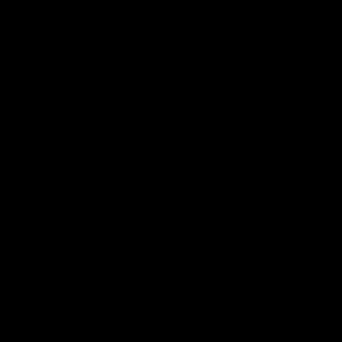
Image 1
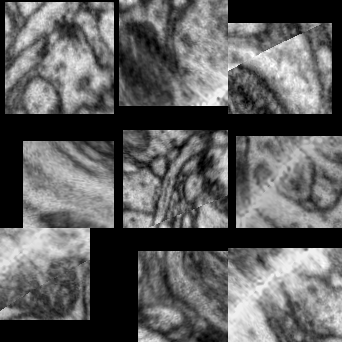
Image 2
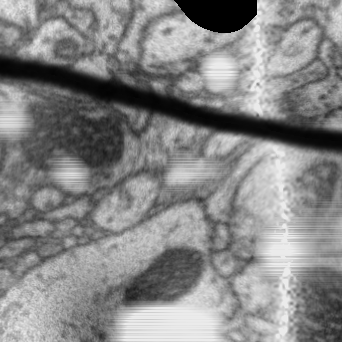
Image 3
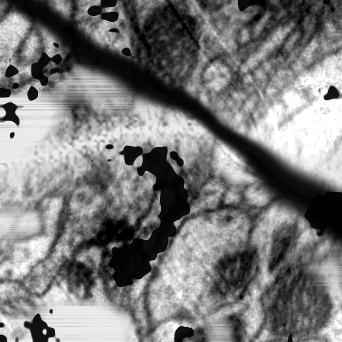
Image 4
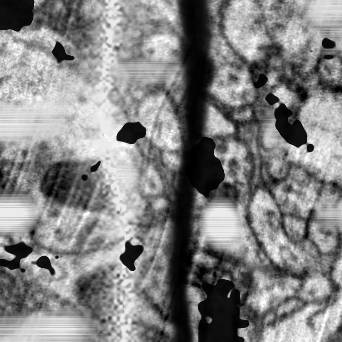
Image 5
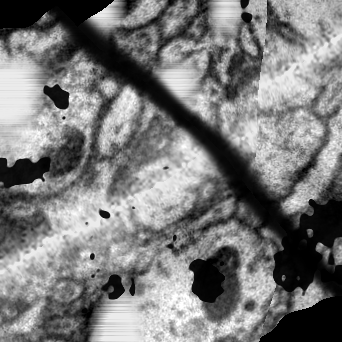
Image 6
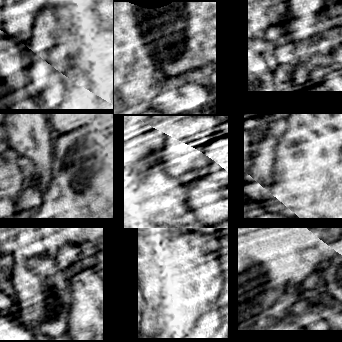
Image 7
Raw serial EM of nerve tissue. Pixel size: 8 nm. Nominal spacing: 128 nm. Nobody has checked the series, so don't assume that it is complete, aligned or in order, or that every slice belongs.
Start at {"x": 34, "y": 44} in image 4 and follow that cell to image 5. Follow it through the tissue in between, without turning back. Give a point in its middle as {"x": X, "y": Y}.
{"x": 333, "y": 71}

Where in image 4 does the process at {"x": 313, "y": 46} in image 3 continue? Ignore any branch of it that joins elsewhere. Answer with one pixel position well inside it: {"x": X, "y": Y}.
{"x": 13, "y": 265}

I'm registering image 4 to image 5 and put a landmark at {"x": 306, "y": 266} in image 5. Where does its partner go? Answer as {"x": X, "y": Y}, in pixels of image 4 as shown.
{"x": 7, "y": 265}

